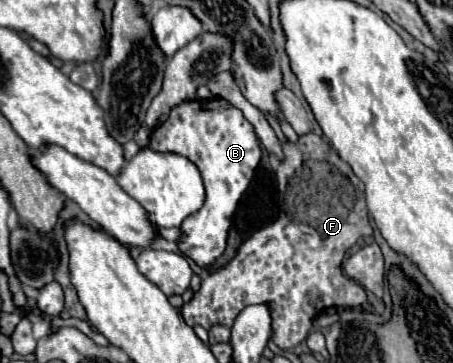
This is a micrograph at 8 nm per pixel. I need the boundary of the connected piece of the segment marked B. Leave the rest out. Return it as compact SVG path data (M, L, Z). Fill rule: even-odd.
M191 99L173 107L165 123L153 129L149 147L153 151L171 151L183 155L199 167L207 197L203 207L181 223L185 239L179 243L179 249L199 267L211 265L225 251L231 217L241 195L247 191L263 155L253 125L237 107L225 99Z

